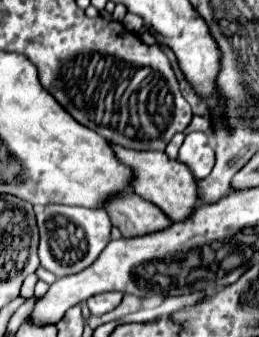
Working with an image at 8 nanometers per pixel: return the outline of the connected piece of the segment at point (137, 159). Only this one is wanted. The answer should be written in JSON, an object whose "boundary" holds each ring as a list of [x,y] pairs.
{"boundary":[[[110,145],[110,147],[114,151],[114,155],[118,157],[118,161],[124,163],[126,167],[130,167],[130,171],[132,171],[130,189],[136,195],[144,197],[146,201],[160,207],[170,217],[170,221],[186,219],[192,213],[192,209],[198,205],[196,181],[194,181],[192,173],[188,173],[188,167],[182,165],[180,161],[168,159],[168,155],[162,151],[132,151],[132,149],[124,149],[120,145]]]}

